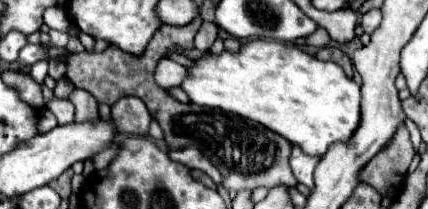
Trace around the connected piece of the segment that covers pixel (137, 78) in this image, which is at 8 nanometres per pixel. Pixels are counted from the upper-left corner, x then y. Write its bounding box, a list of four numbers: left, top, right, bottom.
[66,18,296,192]

